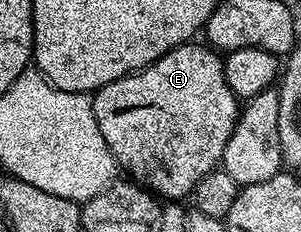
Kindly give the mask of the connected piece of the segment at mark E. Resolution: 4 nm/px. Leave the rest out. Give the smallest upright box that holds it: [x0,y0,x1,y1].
[92,41,239,201]

